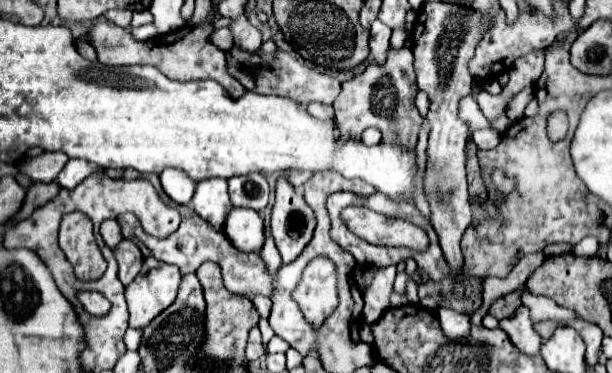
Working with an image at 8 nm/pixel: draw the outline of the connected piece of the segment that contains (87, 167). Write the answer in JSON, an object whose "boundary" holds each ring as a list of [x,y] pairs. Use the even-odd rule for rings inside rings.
{"boundary":[[[69,160],[67,164],[65,164],[65,168],[59,172],[59,176],[57,176],[57,184],[61,186],[61,188],[75,188],[77,184],[81,184],[89,174],[95,174],[95,172],[101,172],[101,168],[99,166],[95,166],[95,164],[91,164],[91,162],[83,162],[83,160]]]}

